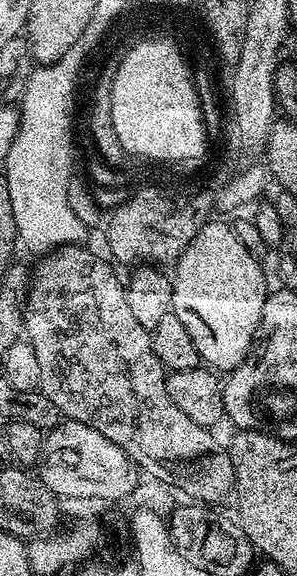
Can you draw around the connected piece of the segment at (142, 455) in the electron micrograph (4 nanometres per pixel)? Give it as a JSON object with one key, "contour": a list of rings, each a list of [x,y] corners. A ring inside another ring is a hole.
{"contour":[[[68,245],[64,249],[45,254],[39,260],[42,262],[36,267],[33,266],[32,269],[30,289],[26,293],[24,306],[24,337],[30,342],[32,351],[36,351],[36,360],[40,362],[40,391],[48,399],[52,399],[52,403],[56,403],[56,407],[60,407],[63,418],[88,423],[88,427],[100,431],[100,435],[104,435],[104,439],[112,439],[112,443],[116,443],[116,447],[123,449],[138,464],[139,470],[145,476],[147,473],[148,476],[155,477],[158,481],[171,481],[176,488],[183,489],[190,496],[188,498],[199,497],[197,500],[202,503],[224,500],[226,496],[231,496],[234,487],[234,468],[230,462],[229,452],[224,448],[223,442],[221,445],[210,434],[213,432],[207,426],[192,423],[192,419],[188,419],[188,415],[184,415],[184,411],[180,411],[180,407],[176,407],[176,403],[172,403],[172,395],[168,395],[166,386],[167,370],[163,369],[160,359],[156,359],[156,351],[152,351],[151,330],[140,327],[140,322],[132,315],[132,307],[128,307],[123,278],[118,278],[116,271],[118,269],[106,257],[107,262],[86,248],[82,245]]]}

